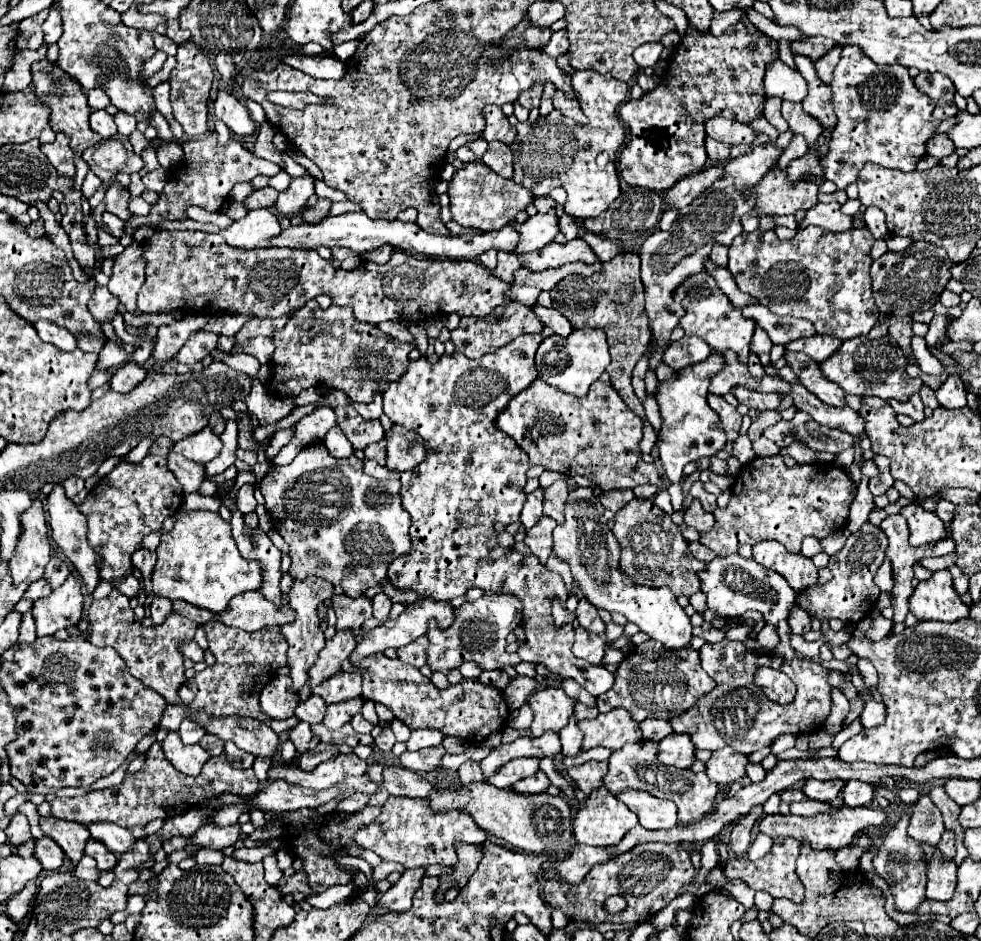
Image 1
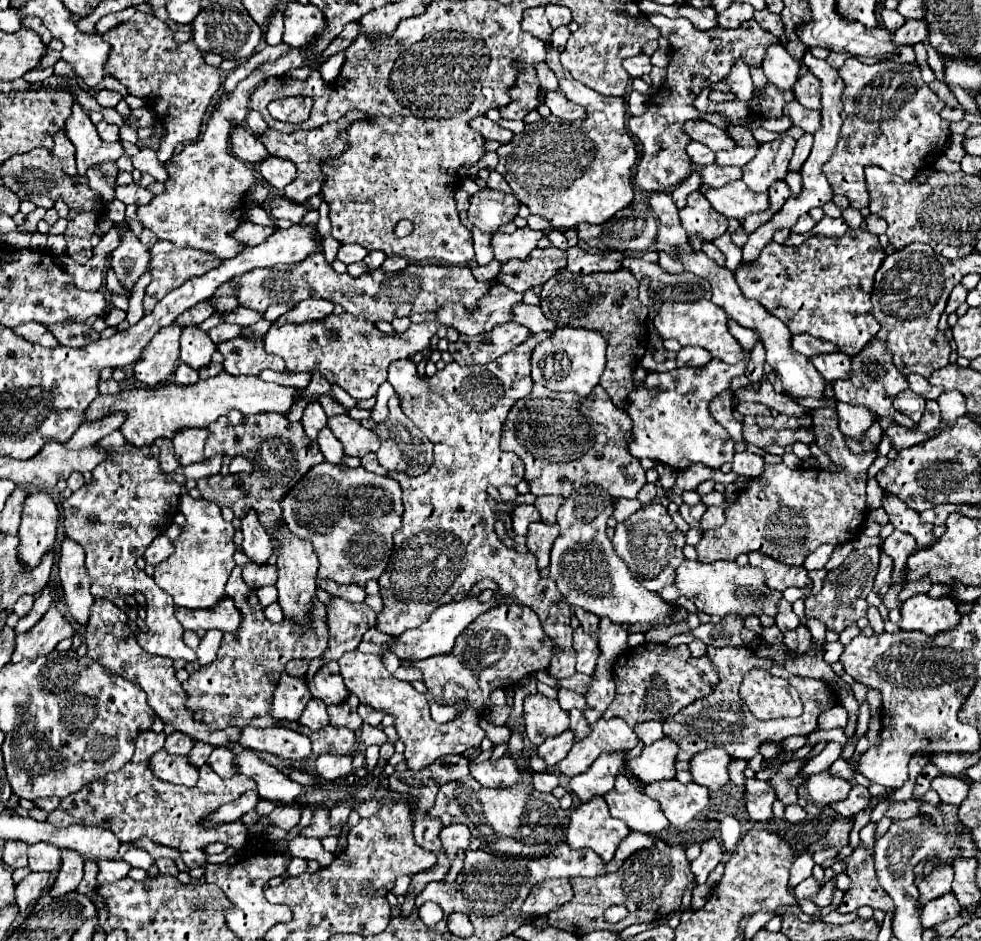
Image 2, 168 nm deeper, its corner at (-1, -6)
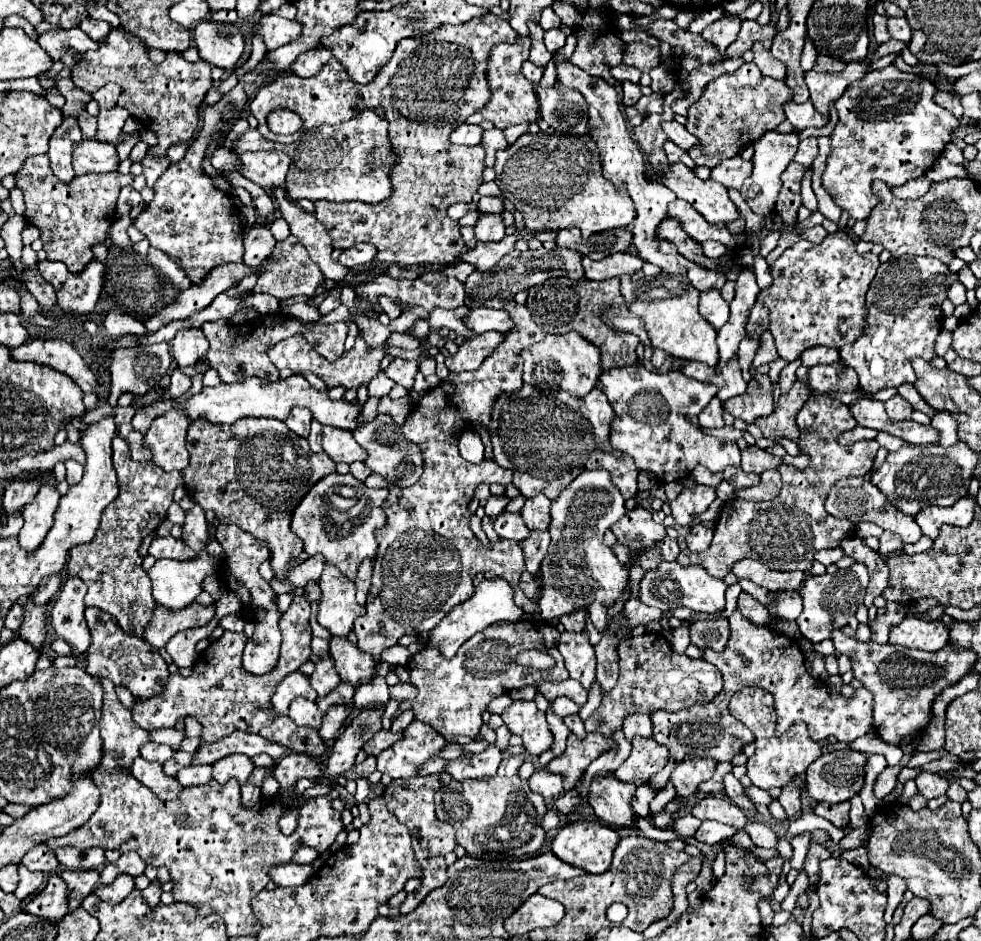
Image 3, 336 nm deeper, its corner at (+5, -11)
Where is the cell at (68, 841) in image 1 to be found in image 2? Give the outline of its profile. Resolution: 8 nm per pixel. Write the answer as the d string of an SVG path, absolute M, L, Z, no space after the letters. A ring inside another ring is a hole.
M63 848L61 850L61 870L57 874L57 880L51 888L51 896L63 896L67 892L73 892L81 878L83 878L83 854L79 854L77 850L71 848Z

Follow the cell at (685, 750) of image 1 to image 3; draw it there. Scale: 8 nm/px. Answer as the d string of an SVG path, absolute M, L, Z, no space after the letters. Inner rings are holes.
M633 737L633 751L627 757L627 761L615 771L615 777L619 781L643 785L649 781L649 777L665 767L669 761L669 753L665 747L653 743L653 739Z

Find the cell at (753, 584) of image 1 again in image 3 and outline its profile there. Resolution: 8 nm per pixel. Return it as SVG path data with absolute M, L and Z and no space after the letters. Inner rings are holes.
M659 563L655 571L647 571L639 583L639 601L657 607L663 613L673 613L679 605L693 611L717 613L725 607L725 581L713 579L703 567L681 567L679 563Z

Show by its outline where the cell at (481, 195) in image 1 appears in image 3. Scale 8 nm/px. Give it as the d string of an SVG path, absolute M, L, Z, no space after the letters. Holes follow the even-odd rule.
M481 215L475 223L475 237L483 243L497 243L505 237L505 225L501 215Z

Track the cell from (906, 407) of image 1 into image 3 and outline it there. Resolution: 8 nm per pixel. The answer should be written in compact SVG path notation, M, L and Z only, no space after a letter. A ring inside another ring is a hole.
M895 395L885 403L885 411L893 421L905 421L905 419L911 419L913 407L909 407L909 403L905 403L905 399Z

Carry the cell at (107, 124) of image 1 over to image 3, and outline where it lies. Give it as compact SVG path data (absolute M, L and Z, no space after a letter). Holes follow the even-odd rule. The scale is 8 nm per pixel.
M123 107L101 109L99 115L97 115L97 119L99 119L97 139L105 141L105 143L117 143L127 117L129 117L129 111L123 109Z

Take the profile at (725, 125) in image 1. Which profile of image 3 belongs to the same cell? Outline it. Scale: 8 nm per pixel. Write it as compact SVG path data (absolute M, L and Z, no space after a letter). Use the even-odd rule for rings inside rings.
M673 119L673 121L663 121L661 127L663 127L663 131L667 133L667 137L669 137L677 147L681 147L681 149L685 149L685 151L689 151L689 147L693 147L693 145L697 143L697 137L691 135L691 133L685 129L685 125L677 123L675 119Z

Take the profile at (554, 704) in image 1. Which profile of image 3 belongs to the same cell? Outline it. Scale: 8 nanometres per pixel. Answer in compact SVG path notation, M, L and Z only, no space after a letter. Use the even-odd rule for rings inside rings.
M513 701L503 713L501 719L505 727L523 739L523 745L529 755L537 757L553 745L553 735L545 713L537 709L535 701Z

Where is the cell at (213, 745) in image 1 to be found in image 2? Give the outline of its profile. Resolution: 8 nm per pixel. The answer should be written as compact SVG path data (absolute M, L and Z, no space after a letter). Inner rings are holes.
M197 742L197 744L193 746L193 752L189 754L189 762L199 768L199 766L203 766L203 764L207 762L207 758L209 758L209 754L211 754L213 750L215 750L213 746L203 744L203 742Z

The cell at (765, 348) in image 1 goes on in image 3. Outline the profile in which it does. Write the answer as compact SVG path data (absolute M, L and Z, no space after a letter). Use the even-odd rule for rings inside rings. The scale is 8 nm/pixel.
M701 291L699 311L715 329L721 329L721 323L729 319L729 305L719 291Z

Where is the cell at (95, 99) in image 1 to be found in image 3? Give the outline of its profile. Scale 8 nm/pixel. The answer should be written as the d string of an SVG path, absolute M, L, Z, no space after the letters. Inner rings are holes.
M107 83L105 87L101 87L99 91L93 93L93 99L99 103L101 109L111 109L117 105L119 95L121 95L121 87L115 83Z

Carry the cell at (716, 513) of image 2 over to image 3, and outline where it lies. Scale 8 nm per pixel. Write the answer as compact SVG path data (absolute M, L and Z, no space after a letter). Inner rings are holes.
M697 523L697 525L691 529L691 533L687 535L685 543L687 543L687 549L689 549L689 551L701 553L701 551L709 549L711 539L713 539L713 531L707 529L707 527L703 527L701 523Z

